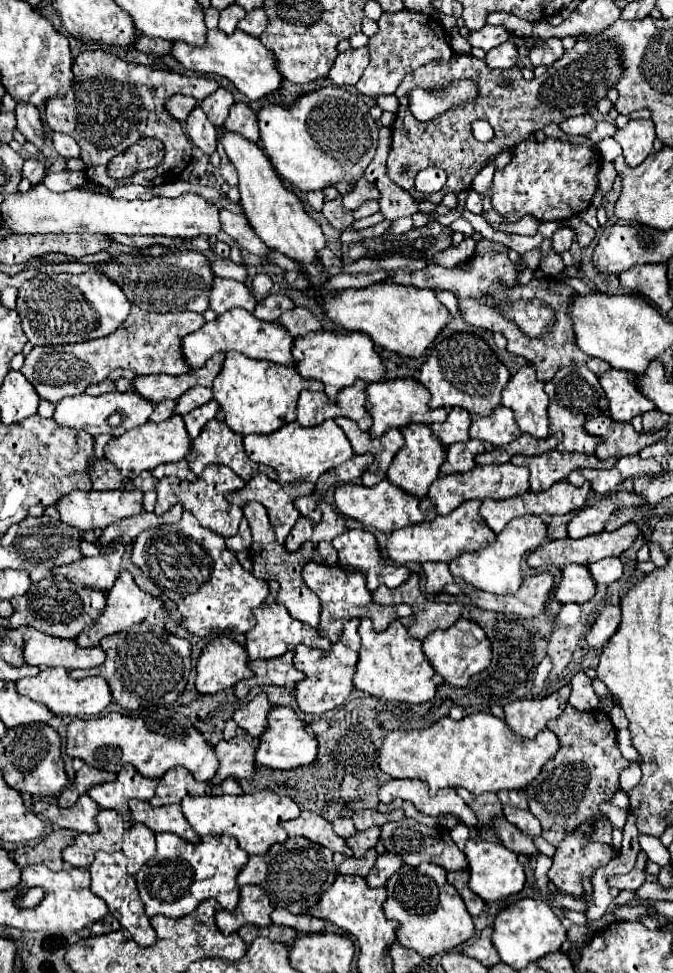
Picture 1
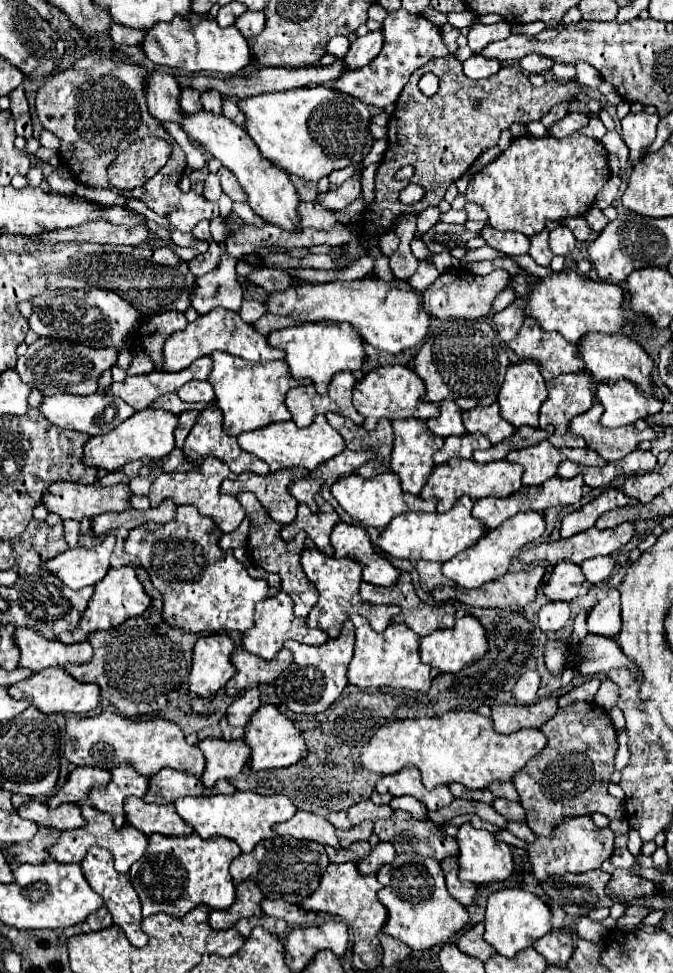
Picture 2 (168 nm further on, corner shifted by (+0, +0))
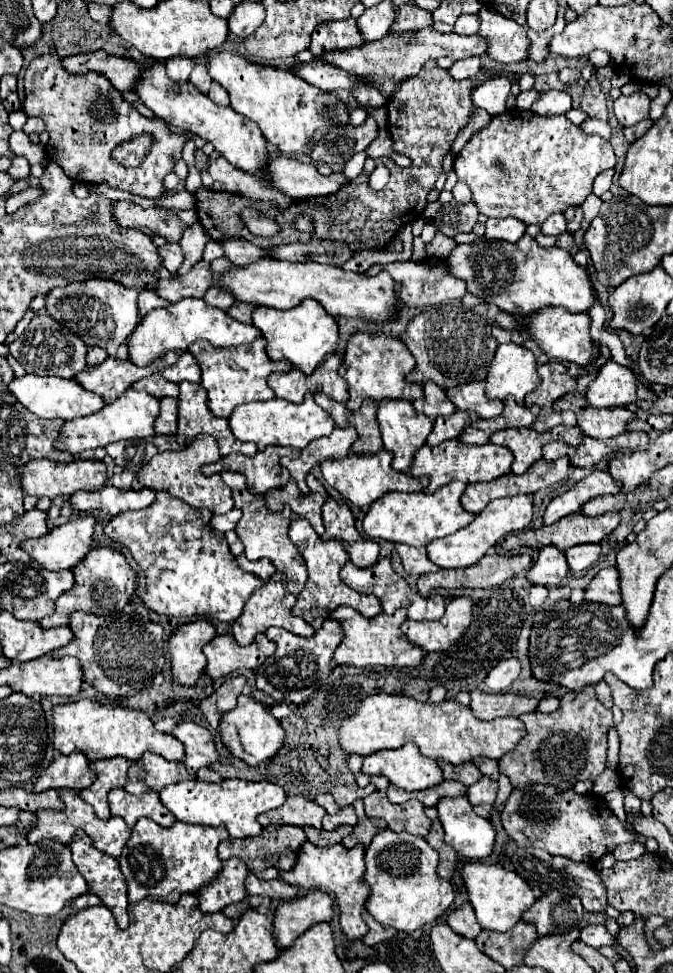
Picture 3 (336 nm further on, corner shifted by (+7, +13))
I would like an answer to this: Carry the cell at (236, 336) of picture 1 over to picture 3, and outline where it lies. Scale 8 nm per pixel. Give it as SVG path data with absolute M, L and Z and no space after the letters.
M182 299L166 309L152 309L148 315L142 317L128 339L128 361L144 367L170 349L186 349L196 339L206 339L214 347L236 347L250 343L256 337L260 337L260 333L258 329L254 329L254 325L238 323L226 311L206 305L202 299Z

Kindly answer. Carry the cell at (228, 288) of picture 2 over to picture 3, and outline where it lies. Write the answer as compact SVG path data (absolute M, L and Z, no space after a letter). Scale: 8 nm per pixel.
M200 261L194 265L194 269L186 275L172 277L172 279L160 279L156 283L154 293L162 297L168 303L176 303L186 297L204 297L212 283L212 273L210 273L210 263Z

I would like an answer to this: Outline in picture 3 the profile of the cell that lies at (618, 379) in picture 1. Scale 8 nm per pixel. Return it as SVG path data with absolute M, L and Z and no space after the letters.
M608 361L598 371L586 397L594 407L624 407L638 399L656 399L654 391L646 387L632 369L614 361Z

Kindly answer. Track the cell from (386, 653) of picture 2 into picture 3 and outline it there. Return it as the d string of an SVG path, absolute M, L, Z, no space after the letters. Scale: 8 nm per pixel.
M338 607L330 613L330 619L338 621L344 633L342 643L338 645L334 659L338 665L354 665L354 667L370 667L370 665L386 665L386 667L416 667L424 651L410 643L406 635L400 631L402 621L406 619L406 609L396 609L392 615L380 613L374 619L362 617L352 607Z

